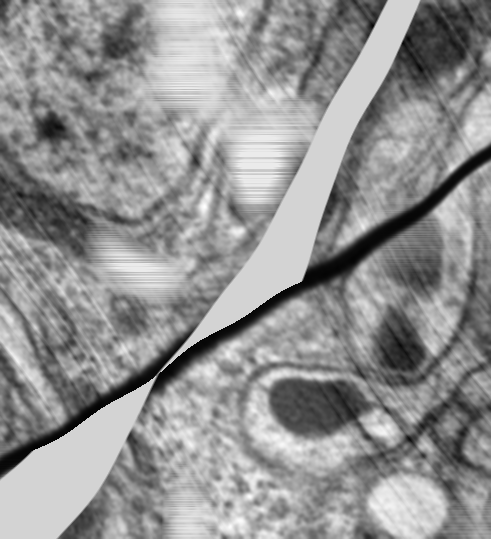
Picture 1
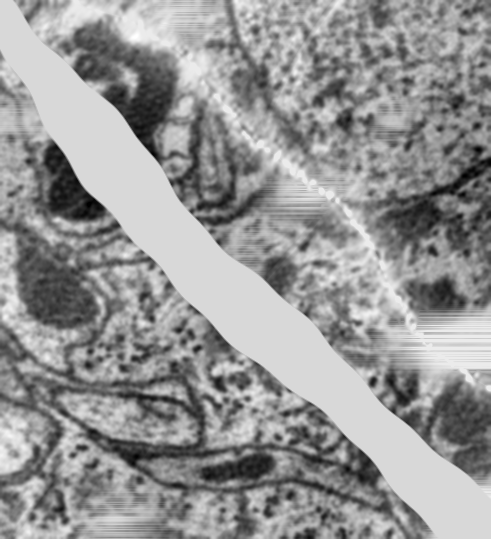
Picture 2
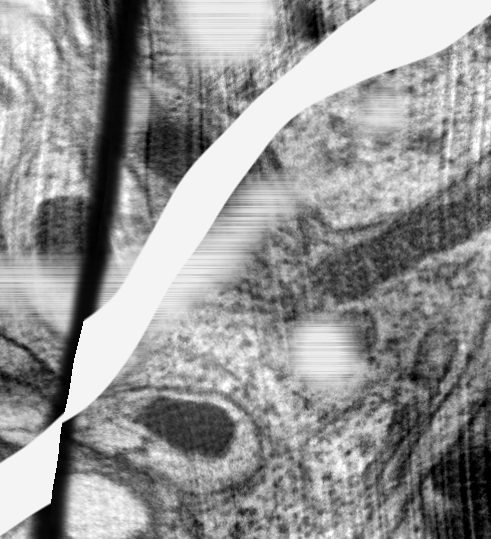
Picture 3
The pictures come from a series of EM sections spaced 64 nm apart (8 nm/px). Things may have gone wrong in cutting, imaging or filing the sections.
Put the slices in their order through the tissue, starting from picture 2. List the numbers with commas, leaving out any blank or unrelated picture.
2, 3, 1

